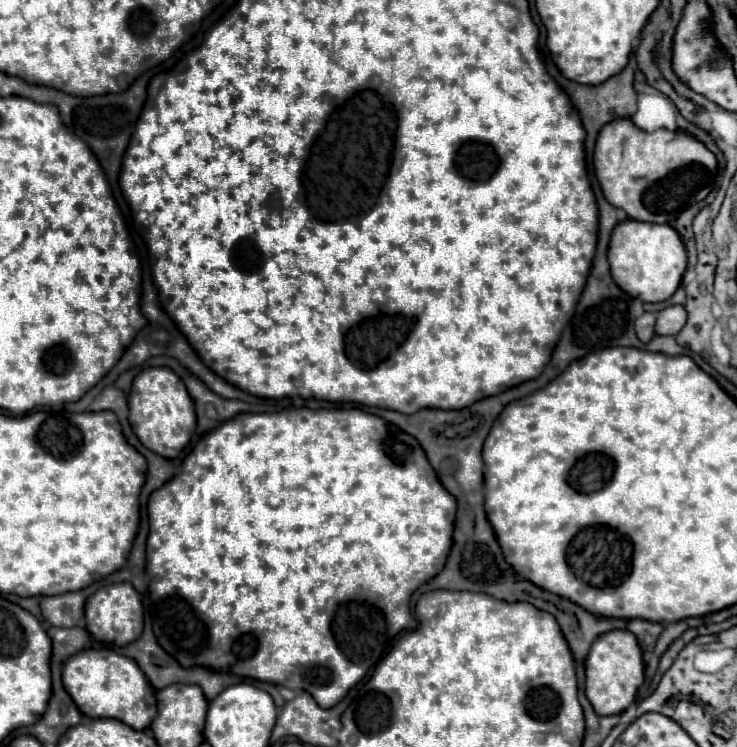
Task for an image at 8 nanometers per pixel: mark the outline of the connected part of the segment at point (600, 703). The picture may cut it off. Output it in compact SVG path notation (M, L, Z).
M614 629L600 635L586 657L586 697L598 715L622 713L644 683L644 659L636 637L628 629Z

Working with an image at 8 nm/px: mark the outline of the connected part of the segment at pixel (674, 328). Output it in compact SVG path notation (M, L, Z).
M670 305L658 313L656 333L658 335L676 335L686 325L686 309L684 305Z

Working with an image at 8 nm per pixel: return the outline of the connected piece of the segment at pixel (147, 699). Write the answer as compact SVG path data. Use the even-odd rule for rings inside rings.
M108 647L84 649L72 655L62 669L64 689L72 695L78 709L88 717L112 717L134 729L148 729L156 715L156 689L146 679L138 663L118 655Z

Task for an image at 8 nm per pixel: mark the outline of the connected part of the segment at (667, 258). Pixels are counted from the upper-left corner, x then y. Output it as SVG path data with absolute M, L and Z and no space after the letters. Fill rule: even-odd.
M628 219L614 227L608 247L608 263L610 275L622 291L648 303L660 303L670 299L680 287L688 257L686 247L674 227Z

